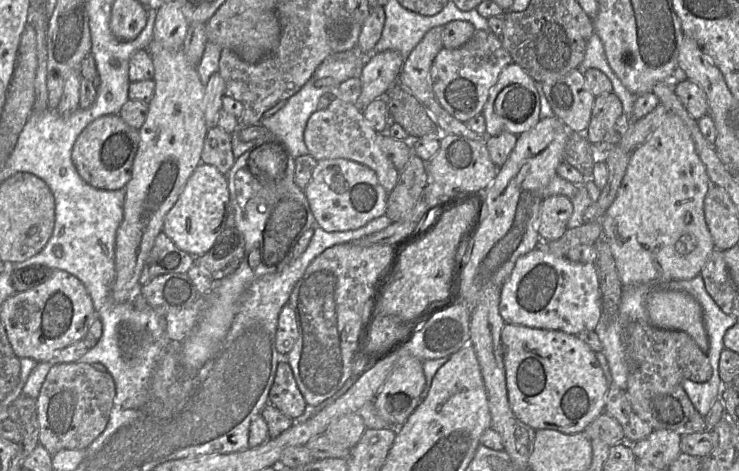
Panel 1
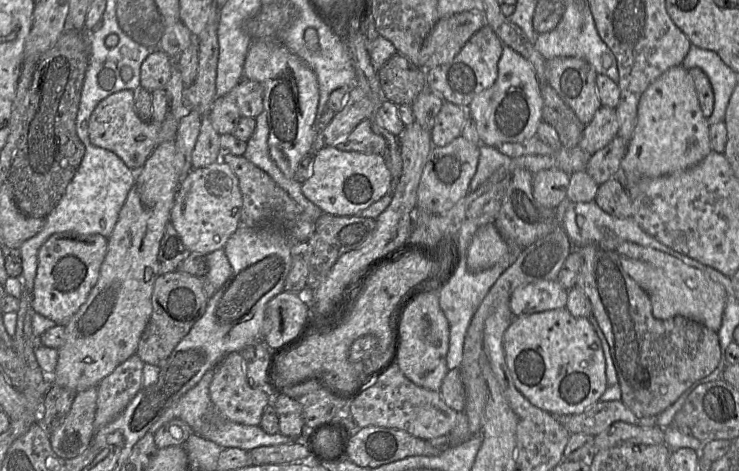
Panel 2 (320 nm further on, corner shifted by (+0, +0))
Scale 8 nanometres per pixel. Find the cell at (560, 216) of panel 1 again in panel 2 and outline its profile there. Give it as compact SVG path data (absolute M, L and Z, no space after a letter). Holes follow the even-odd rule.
M545 169L533 175L533 197L542 206L555 209L567 195L570 174L557 169Z

